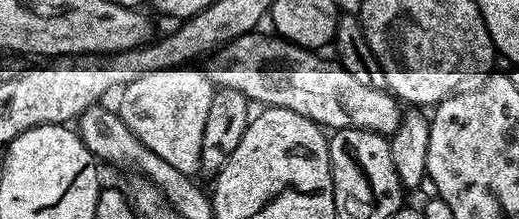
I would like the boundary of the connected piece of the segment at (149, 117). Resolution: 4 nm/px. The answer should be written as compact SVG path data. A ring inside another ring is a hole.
M197 65L155 69L120 88L121 100L115 104L115 110L127 129L131 129L155 157L163 157L163 161L179 169L179 173L196 176L201 171L203 129L207 126L214 90L213 80Z

